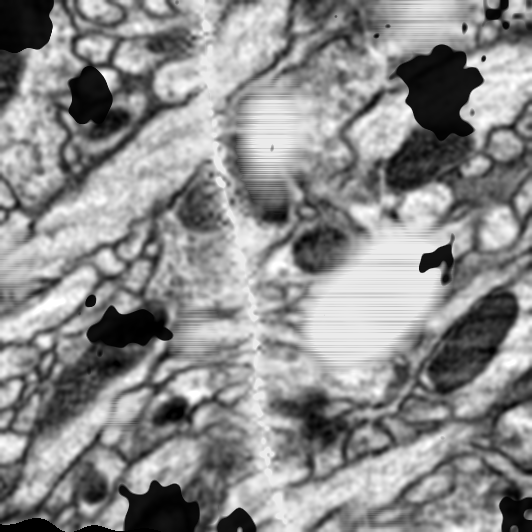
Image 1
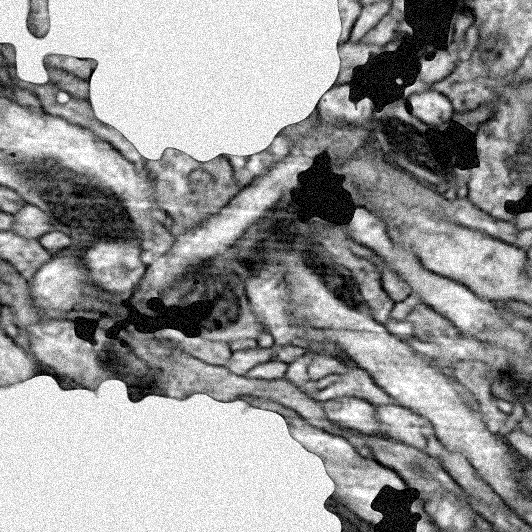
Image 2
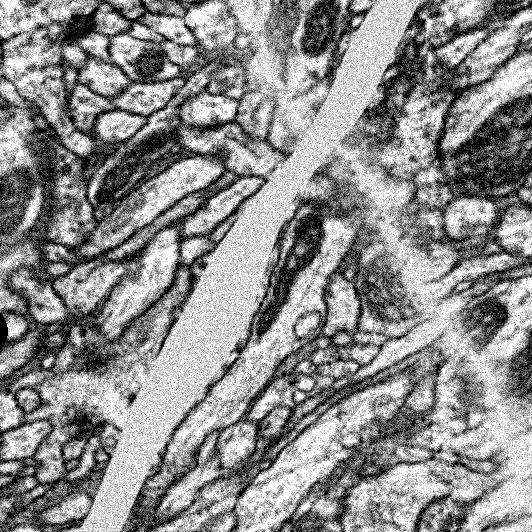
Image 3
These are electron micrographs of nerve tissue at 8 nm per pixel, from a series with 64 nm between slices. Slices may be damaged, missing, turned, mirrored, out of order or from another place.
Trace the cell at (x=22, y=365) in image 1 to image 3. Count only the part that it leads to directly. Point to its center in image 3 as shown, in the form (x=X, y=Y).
(x=21, y=443)

